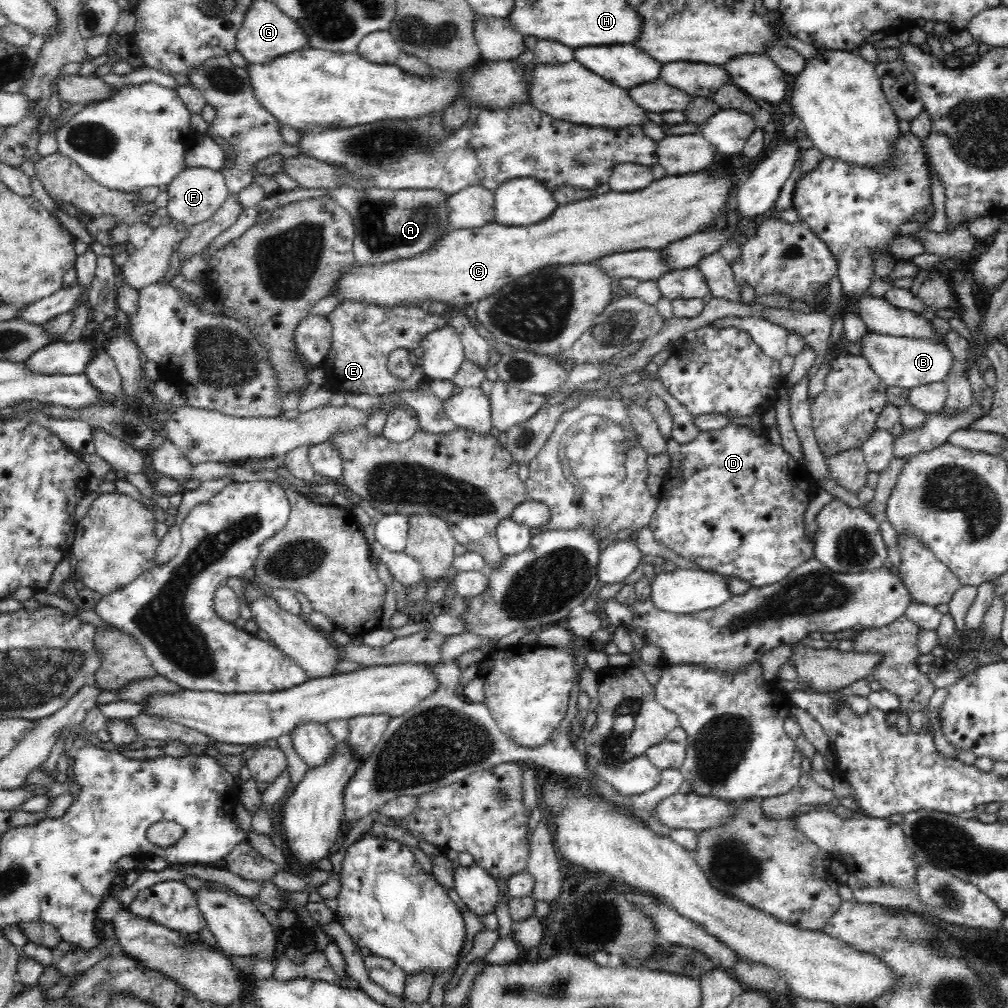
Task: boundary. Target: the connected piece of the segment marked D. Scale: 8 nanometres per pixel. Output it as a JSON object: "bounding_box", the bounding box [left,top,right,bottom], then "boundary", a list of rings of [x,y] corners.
{"bounding_box":[649,424,819,588],"boundary":[[[732,424],[720,430],[701,432],[694,440],[688,441],[686,444],[680,444],[673,438],[667,441],[669,472],[662,478],[661,492],[658,495],[659,501],[649,526],[654,538],[678,556],[696,563],[703,570],[710,570],[712,573],[718,573],[724,577],[735,577],[749,582],[751,588],[763,588],[770,584],[776,584],[789,576],[793,568],[812,559],[812,544],[814,544],[812,537],[804,535],[804,510],[817,494],[819,487],[808,471],[802,467],[802,464],[792,458],[792,455],[786,452],[782,445],[771,443],[767,433],[767,429],[759,426],[756,430],[751,430],[747,426]]]}

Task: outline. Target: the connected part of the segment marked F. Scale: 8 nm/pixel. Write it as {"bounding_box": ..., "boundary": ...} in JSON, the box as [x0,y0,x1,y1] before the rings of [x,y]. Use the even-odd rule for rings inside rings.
{"bounding_box":[165,168,229,228],"boundary":[[[186,168],[165,189],[168,192],[167,216],[188,228],[212,218],[229,197],[225,177],[220,171],[208,168]]]}

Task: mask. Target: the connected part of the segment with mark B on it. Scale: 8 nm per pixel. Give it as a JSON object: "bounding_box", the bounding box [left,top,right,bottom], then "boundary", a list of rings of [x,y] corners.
{"bounding_box":[850,330,953,390],"boundary":[[[868,330],[858,342],[850,343],[858,345],[859,355],[870,363],[872,371],[887,388],[910,390],[922,385],[943,382],[953,365],[953,356],[948,347],[936,341],[890,336]]]}

